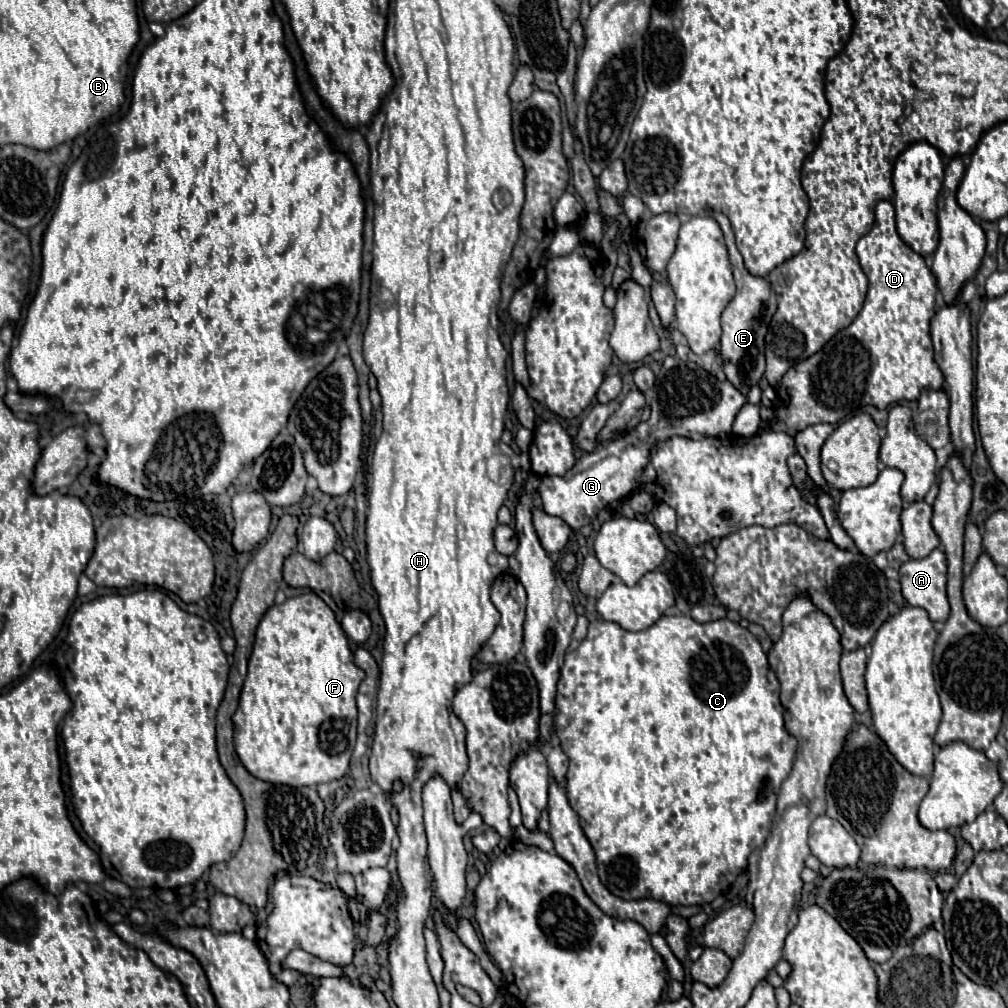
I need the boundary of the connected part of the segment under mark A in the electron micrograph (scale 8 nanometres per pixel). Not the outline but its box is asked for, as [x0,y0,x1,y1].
[901,550,949,622]

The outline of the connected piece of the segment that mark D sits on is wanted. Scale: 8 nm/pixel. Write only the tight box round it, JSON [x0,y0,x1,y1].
[771,200,941,436]

